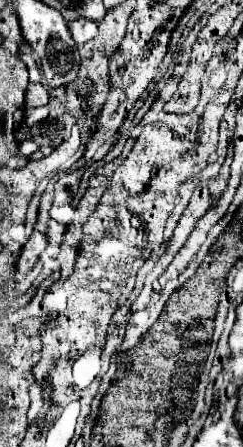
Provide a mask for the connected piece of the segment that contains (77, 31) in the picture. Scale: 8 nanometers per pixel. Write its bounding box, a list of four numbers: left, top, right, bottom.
[68,17,98,45]

